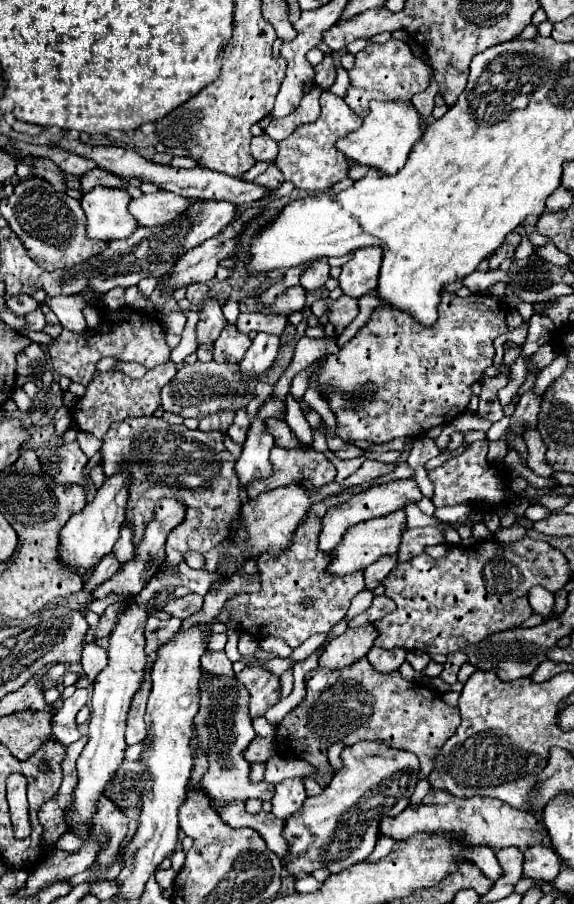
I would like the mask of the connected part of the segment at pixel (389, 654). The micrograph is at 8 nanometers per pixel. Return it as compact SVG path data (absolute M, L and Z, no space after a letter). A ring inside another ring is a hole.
M374 646L366 658L368 662L374 666L376 672L380 674L390 674L394 670L400 668L400 664L404 662L404 656L406 656L406 650L380 650L378 646Z

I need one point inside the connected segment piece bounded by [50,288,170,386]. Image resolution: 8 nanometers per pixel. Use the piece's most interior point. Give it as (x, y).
(126, 335)

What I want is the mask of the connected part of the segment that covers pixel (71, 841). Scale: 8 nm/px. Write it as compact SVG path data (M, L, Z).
M66 832L56 843L56 848L72 852L82 848L82 841L71 832Z

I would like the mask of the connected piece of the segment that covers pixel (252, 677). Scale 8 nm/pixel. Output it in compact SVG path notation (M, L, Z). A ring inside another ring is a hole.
M248 664L240 674L236 674L236 680L248 690L250 694L250 718L264 716L268 708L280 702L280 678L262 666Z

